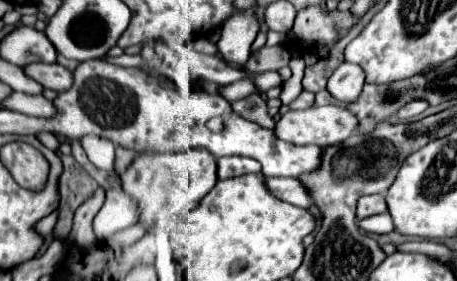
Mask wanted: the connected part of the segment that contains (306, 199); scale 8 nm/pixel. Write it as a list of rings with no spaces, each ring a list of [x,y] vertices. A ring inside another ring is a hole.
[[[264,178],[264,184],[272,196],[298,208],[310,208],[312,200],[308,190],[296,178]]]

